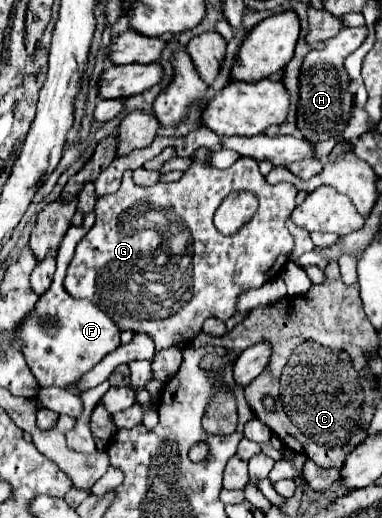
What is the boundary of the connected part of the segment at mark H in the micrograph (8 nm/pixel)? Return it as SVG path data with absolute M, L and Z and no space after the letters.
M366 26L342 28L338 36L324 42L324 48L316 48L306 54L300 66L300 100L296 108L296 126L302 138L308 142L322 142L322 136L344 142L342 134L354 110L354 94L350 92L350 76L344 68L344 60L366 40L366 36Z

